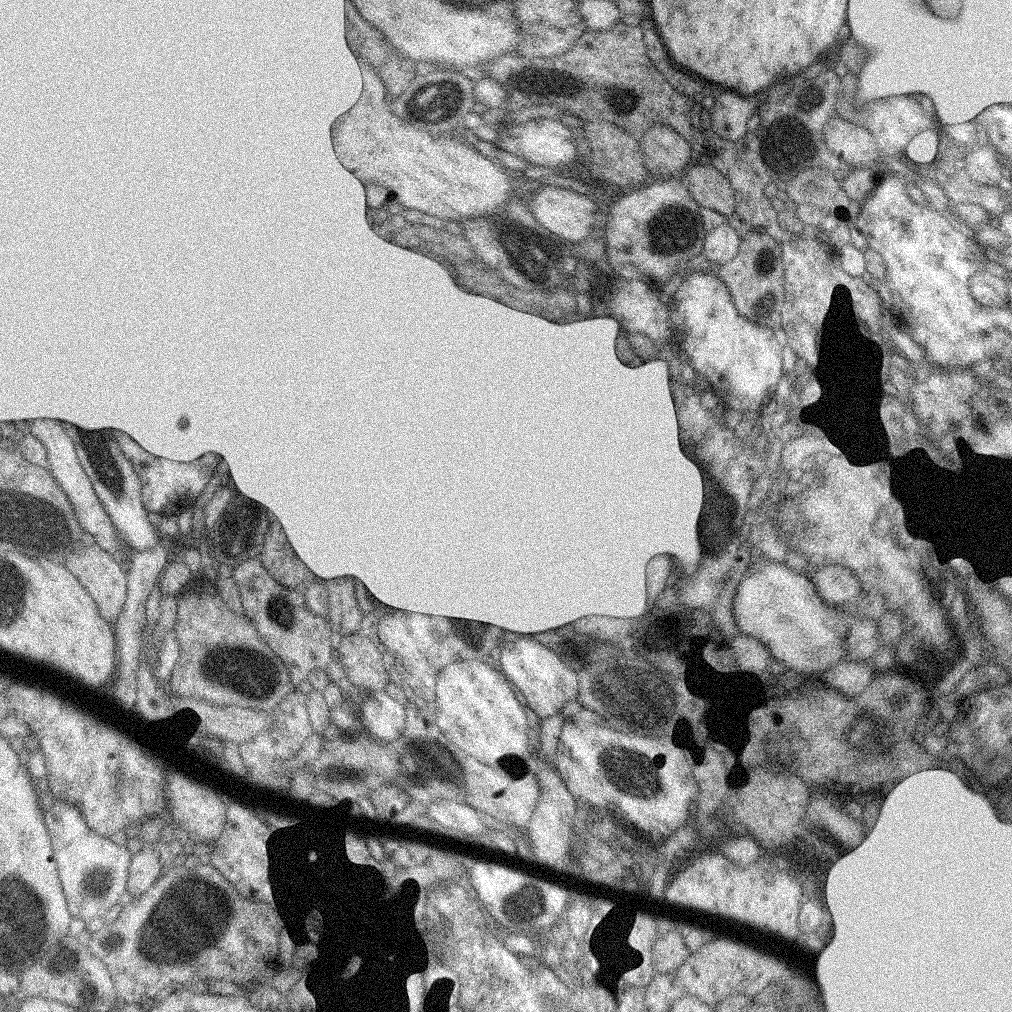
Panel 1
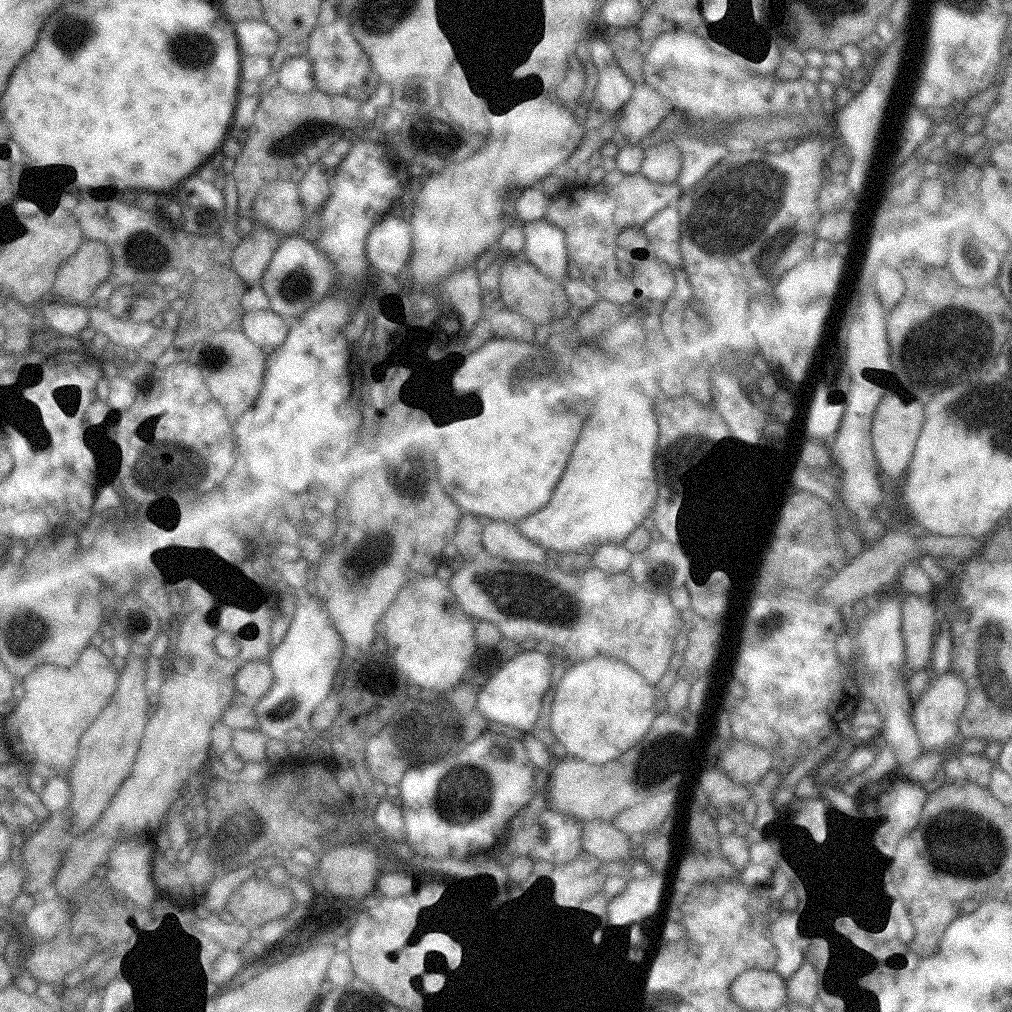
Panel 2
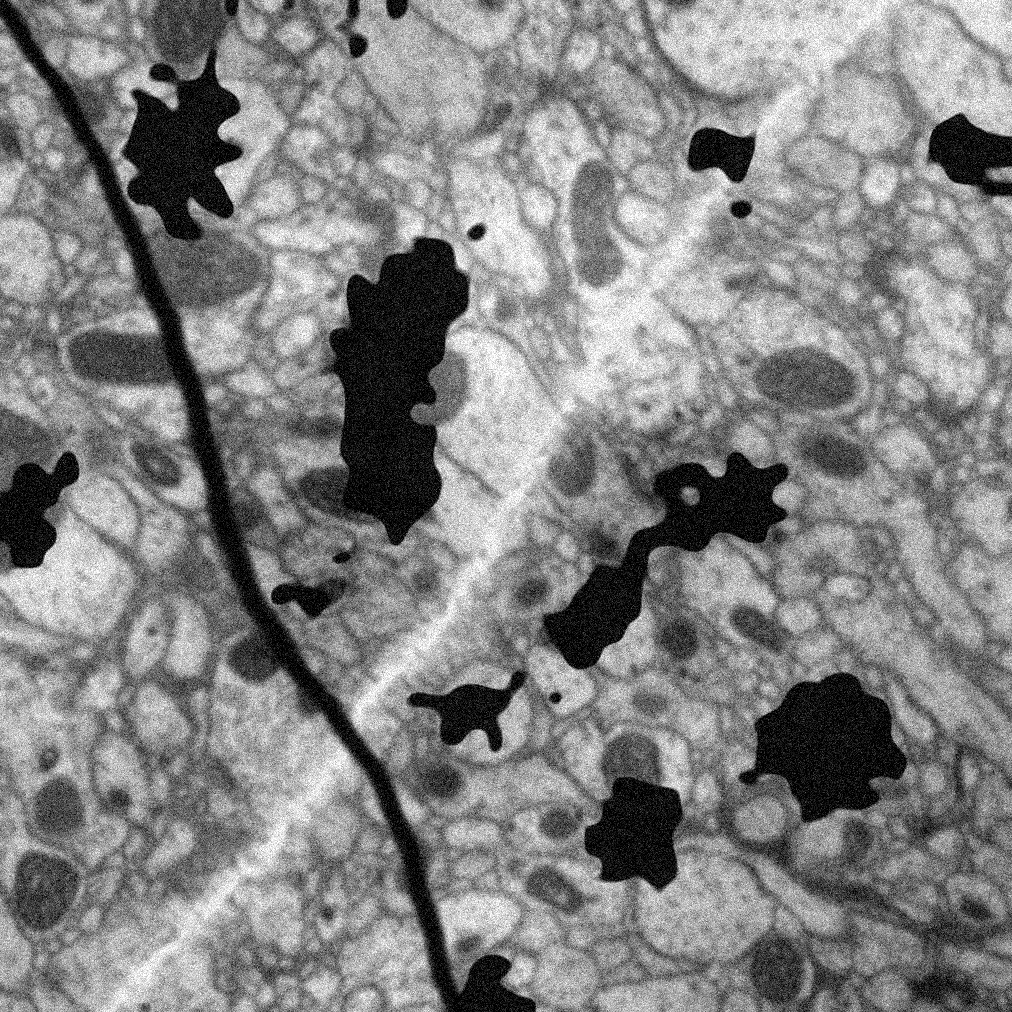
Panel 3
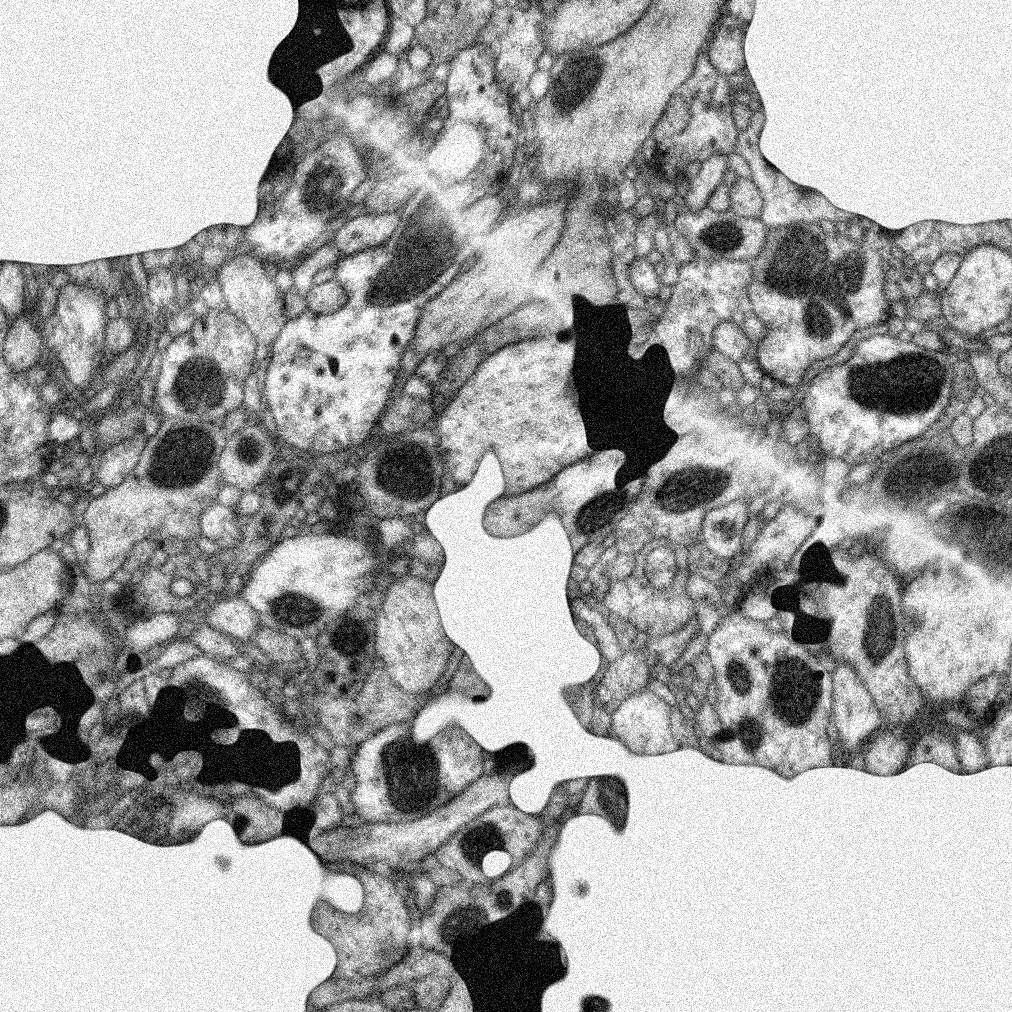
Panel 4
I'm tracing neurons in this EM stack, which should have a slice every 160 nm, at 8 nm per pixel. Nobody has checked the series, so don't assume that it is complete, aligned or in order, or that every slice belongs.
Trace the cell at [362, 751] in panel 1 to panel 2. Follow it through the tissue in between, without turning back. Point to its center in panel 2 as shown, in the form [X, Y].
[669, 756]

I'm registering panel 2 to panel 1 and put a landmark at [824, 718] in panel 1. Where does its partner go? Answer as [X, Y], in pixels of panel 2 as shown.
[276, 793]

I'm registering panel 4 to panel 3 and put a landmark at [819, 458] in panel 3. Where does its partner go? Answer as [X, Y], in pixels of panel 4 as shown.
[184, 469]

